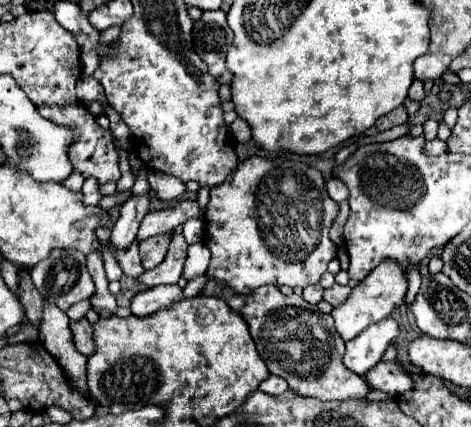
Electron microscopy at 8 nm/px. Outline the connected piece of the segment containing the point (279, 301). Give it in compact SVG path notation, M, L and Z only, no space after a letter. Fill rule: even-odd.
M209 280L203 292L209 296L225 298L231 304L231 310L245 318L257 344L257 352L267 364L269 372L285 378L293 392L319 400L367 400L371 386L363 376L349 372L349 368L343 364L345 342L335 330L333 316L323 314L317 306L307 304L301 296L285 296L279 288L273 286L261 286L253 294L239 296L229 286L217 280Z

